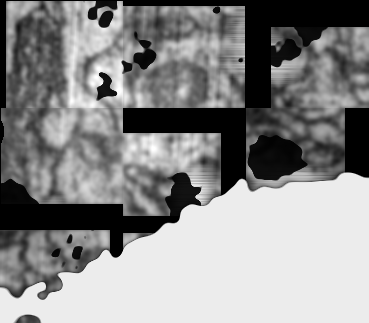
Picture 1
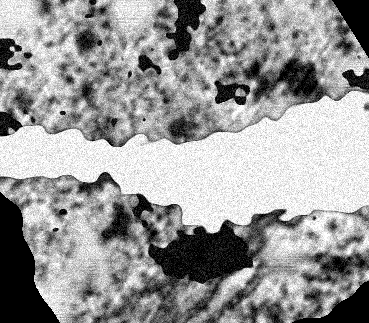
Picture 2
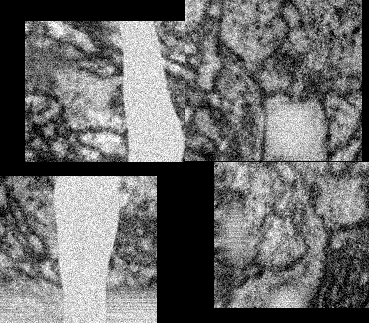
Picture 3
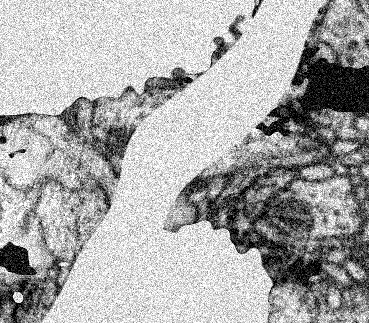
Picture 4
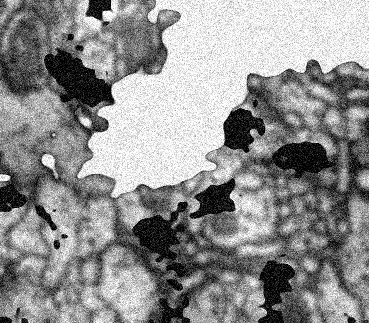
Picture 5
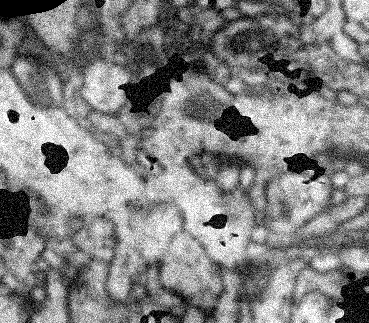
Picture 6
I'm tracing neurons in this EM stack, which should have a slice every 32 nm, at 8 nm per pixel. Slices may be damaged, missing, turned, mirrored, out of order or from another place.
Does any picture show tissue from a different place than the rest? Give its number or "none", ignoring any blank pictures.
2

